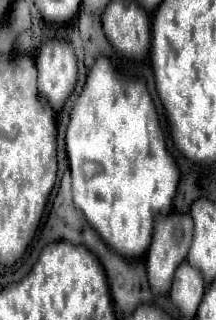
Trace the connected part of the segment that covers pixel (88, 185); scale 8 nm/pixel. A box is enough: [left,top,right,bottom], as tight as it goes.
[65,58,179,260]

